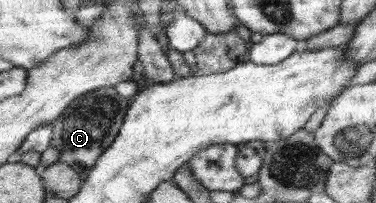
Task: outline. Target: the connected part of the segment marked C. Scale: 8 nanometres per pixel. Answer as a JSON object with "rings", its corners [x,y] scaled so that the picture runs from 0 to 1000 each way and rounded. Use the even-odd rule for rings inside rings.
{"rings":[[[271,429],[263,443],[239,448],[213,468],[173,537],[170,557],[136,606],[138,690],[133,714],[160,744],[157,798],[178,803],[197,828],[247,823],[258,783],[298,719],[319,626],[338,576],[348,493],[322,478],[303,429]]]}

